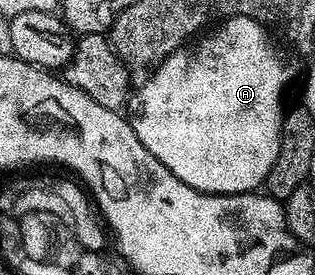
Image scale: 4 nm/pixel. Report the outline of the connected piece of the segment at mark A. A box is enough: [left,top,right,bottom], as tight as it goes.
[129,16,287,194]

